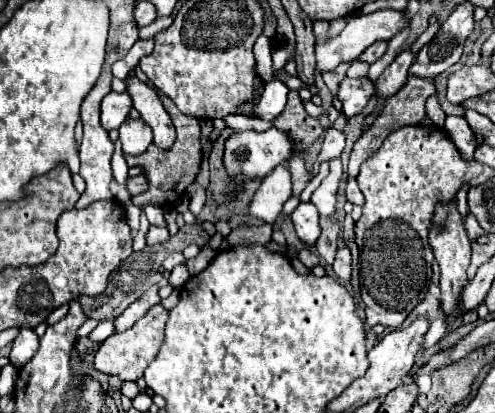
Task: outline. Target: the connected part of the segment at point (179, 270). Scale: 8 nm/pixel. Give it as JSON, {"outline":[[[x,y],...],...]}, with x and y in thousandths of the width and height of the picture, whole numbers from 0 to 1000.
{"outline":[[[362,639],[362,644],[354,644],[354,649],[345,654],[341,688],[345,688],[349,697],[358,697],[358,692],[370,692],[374,683],[378,683],[378,644],[374,644],[374,639]]]}

